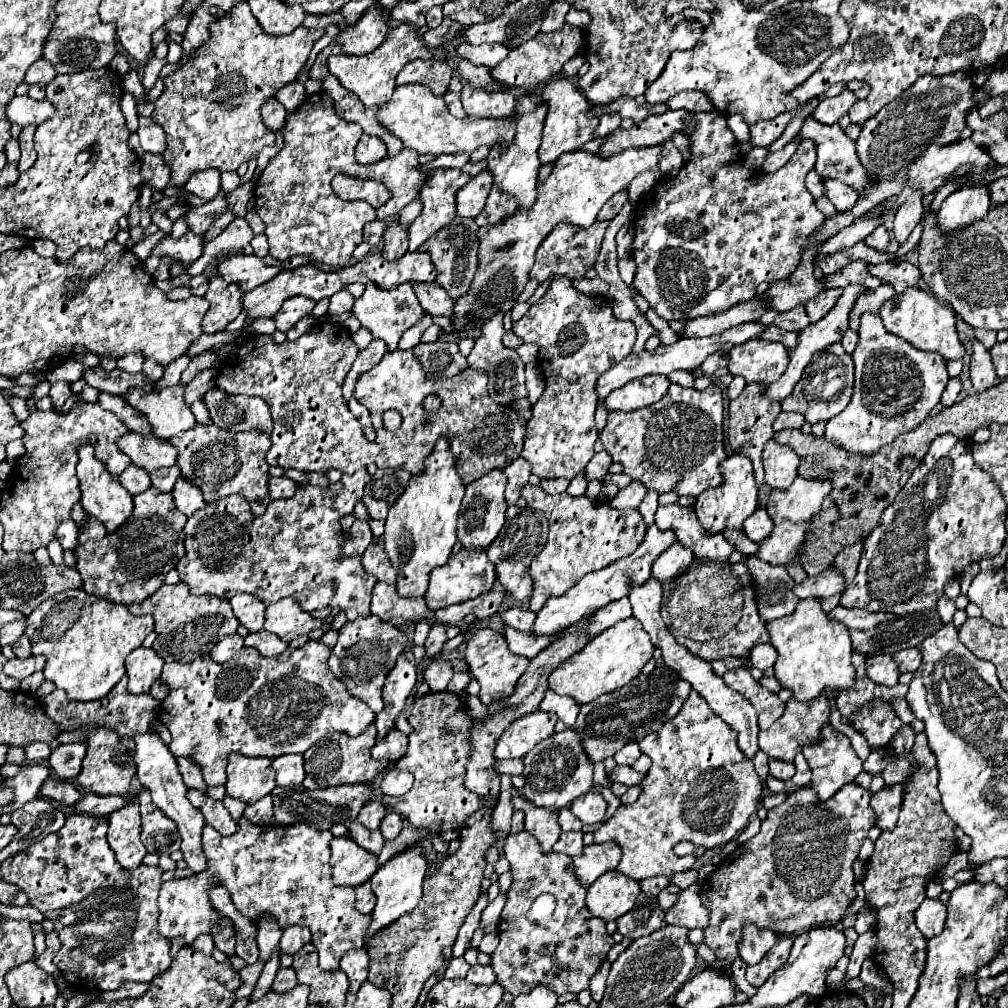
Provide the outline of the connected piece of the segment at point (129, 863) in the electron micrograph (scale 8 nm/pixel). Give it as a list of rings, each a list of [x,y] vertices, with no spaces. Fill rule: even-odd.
[[[133,799],[127,807],[113,811],[109,815],[107,841],[117,855],[117,861],[125,869],[137,869],[147,853],[139,839],[139,833],[141,833],[141,817],[137,799]]]

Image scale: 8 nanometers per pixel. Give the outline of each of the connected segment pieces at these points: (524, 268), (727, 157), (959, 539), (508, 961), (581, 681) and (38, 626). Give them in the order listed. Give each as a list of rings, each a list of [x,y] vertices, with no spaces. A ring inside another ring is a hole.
[[[659,143],[653,147],[625,149],[609,157],[601,157],[589,151],[573,151],[561,155],[555,161],[549,179],[537,185],[539,195],[529,211],[517,211],[511,217],[505,217],[499,225],[479,229],[479,271],[475,273],[469,293],[455,301],[457,309],[453,325],[457,329],[467,329],[467,315],[471,315],[473,321],[481,321],[487,317],[487,313],[495,313],[497,309],[511,309],[515,305],[517,293],[523,291],[529,279],[527,275],[533,267],[535,251],[547,233],[557,223],[571,223],[579,227],[589,227],[595,223],[597,213],[605,201],[617,191],[627,189],[639,173],[655,169],[659,165],[661,153],[663,145]]]
[[[711,111],[711,113],[697,113],[693,119],[697,123],[697,129],[689,135],[691,151],[693,151],[691,161],[683,165],[683,169],[681,169],[681,173],[677,177],[673,177],[673,179],[669,179],[669,177],[659,179],[657,185],[637,201],[635,217],[633,217],[635,239],[633,239],[633,245],[631,245],[631,255],[633,255],[635,263],[637,263],[637,273],[635,273],[633,285],[649,301],[649,307],[659,317],[663,317],[665,321],[685,321],[685,319],[695,319],[695,317],[701,317],[701,315],[725,313],[733,305],[753,299],[755,297],[755,289],[757,289],[757,285],[761,281],[775,283],[775,281],[781,281],[781,279],[789,277],[797,269],[797,263],[801,263],[801,251],[805,251],[805,243],[813,235],[817,235],[821,223],[825,223],[825,215],[817,209],[815,197],[805,187],[805,177],[815,167],[815,155],[817,155],[817,147],[813,147],[811,139],[803,139],[799,143],[797,151],[793,153],[793,157],[781,169],[777,169],[773,173],[763,173],[763,171],[753,171],[753,169],[747,169],[747,167],[741,165],[741,161],[739,161],[741,157],[733,149],[737,139],[733,137],[731,129],[727,127],[727,121],[725,121],[723,113],[715,113],[715,111]]]
[[[939,435],[933,439],[925,459],[911,473],[895,501],[883,511],[877,527],[863,541],[857,575],[841,593],[841,605],[867,611],[889,611],[895,615],[937,609],[937,599],[943,595],[947,581],[959,577],[967,565],[979,563],[985,557],[995,557],[1001,551],[1007,537],[1005,519],[1005,501],[995,481],[973,463],[971,445],[961,443],[955,435]]]
[[[517,833],[509,835],[505,839],[505,857],[511,863],[511,875],[513,883],[507,891],[507,903],[501,913],[499,921],[499,945],[491,953],[491,967],[497,975],[497,981],[505,987],[511,995],[529,993],[535,985],[547,985],[557,995],[563,995],[567,991],[579,993],[589,987],[591,975],[601,967],[601,963],[607,957],[607,951],[615,945],[611,935],[605,931],[605,921],[589,915],[589,909],[585,907],[585,887],[575,876],[573,859],[563,853],[547,853],[543,855],[539,851],[537,839],[533,835]],[[549,903],[557,905],[555,911],[549,915]]]
[[[625,619],[601,631],[589,645],[585,645],[579,653],[561,663],[549,677],[549,687],[557,695],[571,695],[577,703],[595,701],[603,693],[611,693],[613,689],[623,687],[631,679],[641,673],[641,667],[653,657],[655,645],[649,641],[647,631],[641,627],[639,619]]]
[[[83,589],[53,595],[27,615],[25,621],[25,635],[31,641],[33,655],[47,657],[45,679],[63,689],[71,701],[103,699],[125,675],[125,657],[141,647],[143,639],[153,631],[151,615],[129,615],[125,605],[89,595]]]

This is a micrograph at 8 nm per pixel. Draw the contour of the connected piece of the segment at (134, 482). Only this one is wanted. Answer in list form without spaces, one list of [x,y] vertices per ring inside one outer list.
[[[129,465],[121,475],[119,475],[119,483],[135,497],[143,491],[147,491],[151,487],[151,479],[147,475],[147,471],[135,467],[135,465]]]

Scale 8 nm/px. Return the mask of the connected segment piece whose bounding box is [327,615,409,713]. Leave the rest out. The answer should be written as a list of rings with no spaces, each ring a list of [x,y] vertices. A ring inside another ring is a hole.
[[[369,615],[369,617],[349,621],[339,629],[339,641],[333,647],[327,665],[329,671],[333,671],[333,675],[337,675],[341,683],[345,683],[349,695],[365,701],[373,713],[379,713],[383,707],[383,699],[381,699],[383,683],[389,671],[393,669],[393,663],[397,663],[401,651],[405,651],[407,645],[409,639],[403,631],[399,631],[389,623],[383,623],[375,615]]]

